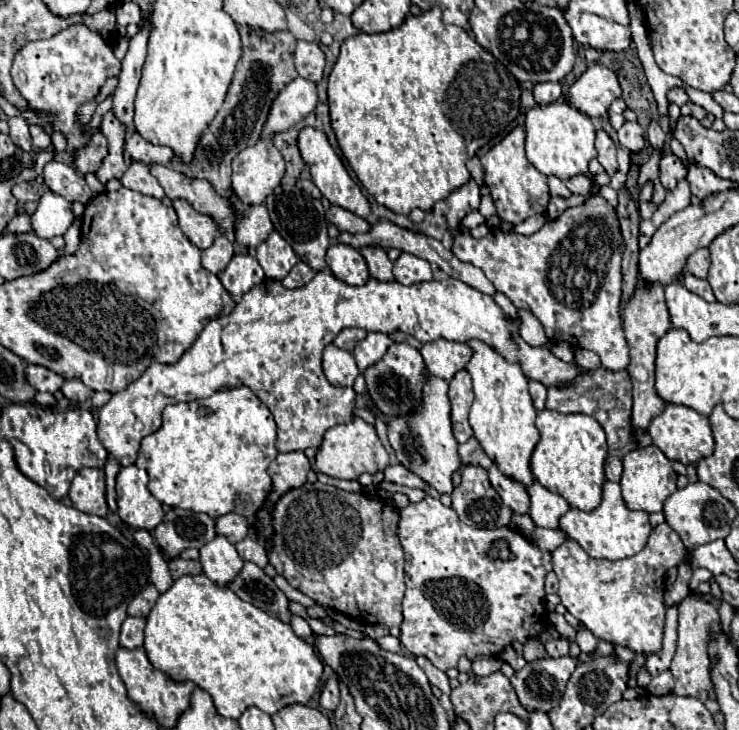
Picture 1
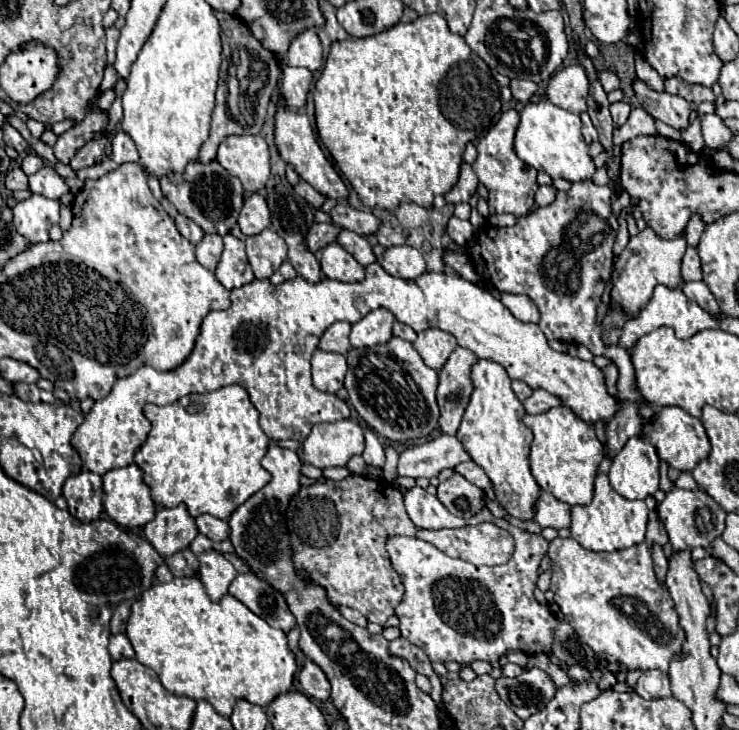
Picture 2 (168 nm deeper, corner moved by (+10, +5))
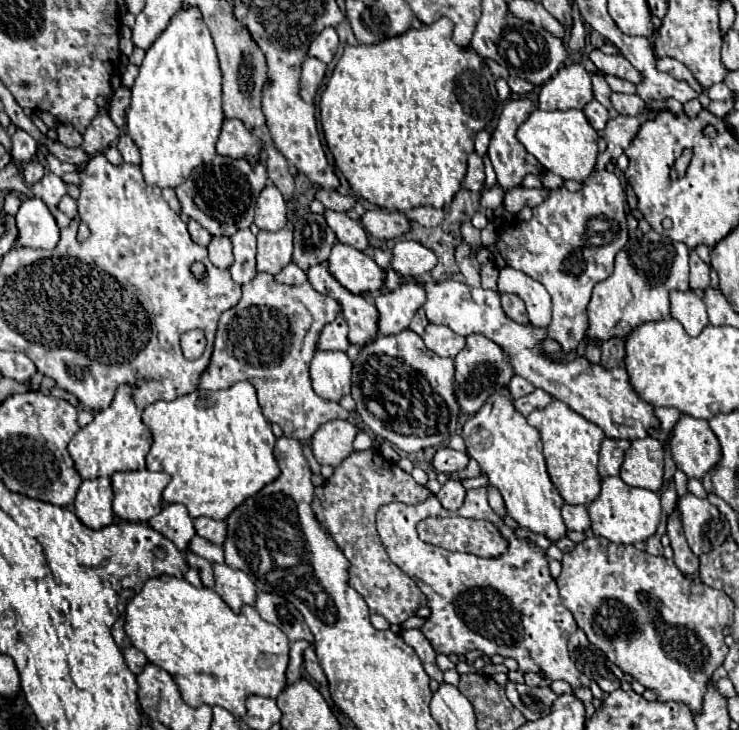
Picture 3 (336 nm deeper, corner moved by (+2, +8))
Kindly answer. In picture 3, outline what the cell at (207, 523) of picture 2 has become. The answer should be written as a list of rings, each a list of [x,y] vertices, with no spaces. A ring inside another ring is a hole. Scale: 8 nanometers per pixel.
[[[196,518],[196,534],[210,540],[216,546],[222,546],[226,540],[226,524],[212,518]]]

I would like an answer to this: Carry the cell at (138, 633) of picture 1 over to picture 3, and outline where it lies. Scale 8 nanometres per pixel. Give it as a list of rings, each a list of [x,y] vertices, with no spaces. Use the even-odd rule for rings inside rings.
[[[134,646],[128,648],[128,650],[124,650],[124,658],[126,658],[128,668],[130,668],[134,674],[140,674],[142,668],[148,664],[148,658],[146,658],[140,650],[136,650]]]

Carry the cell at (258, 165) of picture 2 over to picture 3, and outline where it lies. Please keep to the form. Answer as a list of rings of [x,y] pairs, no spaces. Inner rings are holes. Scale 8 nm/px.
[[[224,120],[220,138],[216,142],[216,150],[220,156],[230,156],[230,158],[248,158],[252,162],[260,160],[264,156],[262,152],[262,142],[260,138],[250,132],[240,120]]]

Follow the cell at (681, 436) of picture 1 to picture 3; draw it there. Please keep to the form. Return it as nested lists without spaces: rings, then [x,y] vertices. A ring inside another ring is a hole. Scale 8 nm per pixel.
[[[682,414],[674,426],[672,458],[688,478],[700,480],[722,458],[716,434],[706,420]]]

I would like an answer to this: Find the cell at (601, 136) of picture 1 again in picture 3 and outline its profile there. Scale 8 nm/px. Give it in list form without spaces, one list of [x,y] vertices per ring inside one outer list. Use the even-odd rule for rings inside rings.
[[[598,100],[588,102],[588,104],[584,106],[584,114],[586,114],[586,118],[588,118],[588,122],[592,124],[594,130],[598,130],[598,132],[604,130],[604,126],[606,126],[606,122],[608,122],[608,110],[606,110]]]

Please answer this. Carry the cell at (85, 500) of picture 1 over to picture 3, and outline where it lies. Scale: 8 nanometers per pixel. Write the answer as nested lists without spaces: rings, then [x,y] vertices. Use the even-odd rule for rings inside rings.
[[[94,478],[84,480],[78,488],[76,500],[74,500],[74,512],[80,518],[80,522],[92,530],[100,530],[108,524],[112,524],[112,486],[110,478]]]

